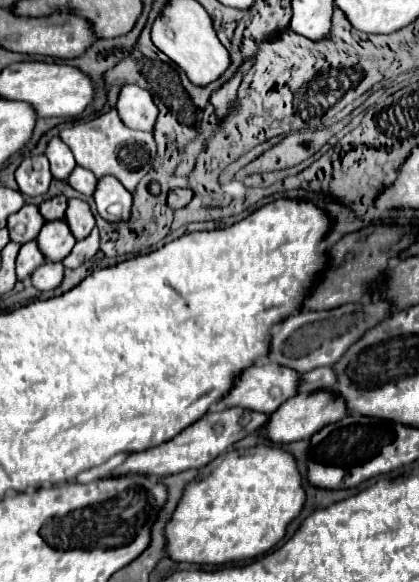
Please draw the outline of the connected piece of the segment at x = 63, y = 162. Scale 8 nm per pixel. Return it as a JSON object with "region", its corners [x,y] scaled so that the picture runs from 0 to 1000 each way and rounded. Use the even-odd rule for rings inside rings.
{"region":[[[129,235],[110,253],[110,270],[119,277],[119,294],[124,294],[129,308],[162,311],[162,301],[181,287],[181,277],[177,277],[177,266],[172,266],[167,253],[158,253],[148,246],[148,239]]]}

